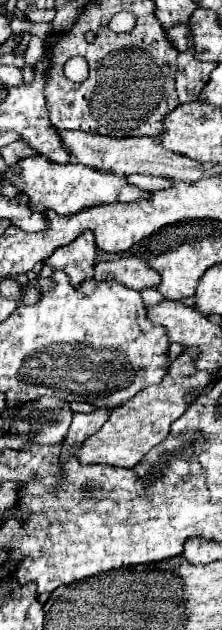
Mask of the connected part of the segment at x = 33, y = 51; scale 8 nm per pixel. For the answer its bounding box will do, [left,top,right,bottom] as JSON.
[26,36,44,68]

